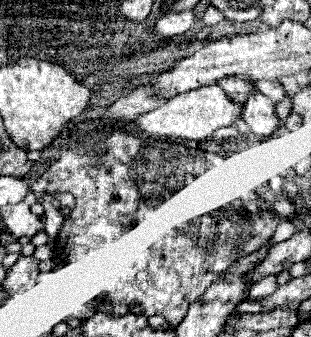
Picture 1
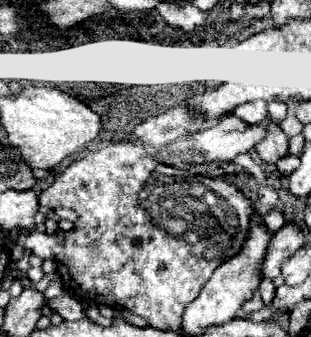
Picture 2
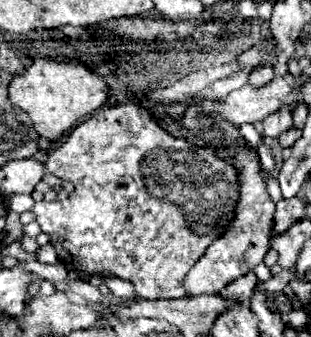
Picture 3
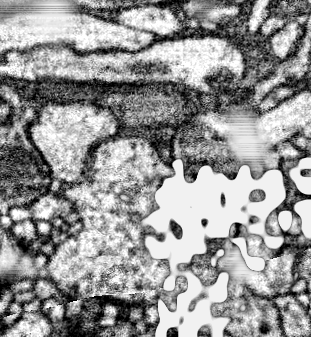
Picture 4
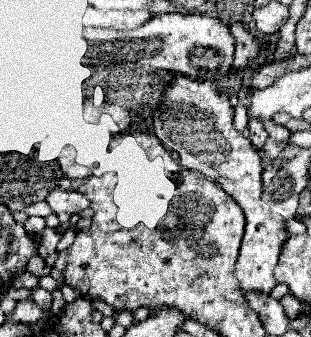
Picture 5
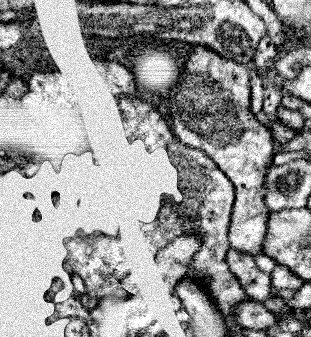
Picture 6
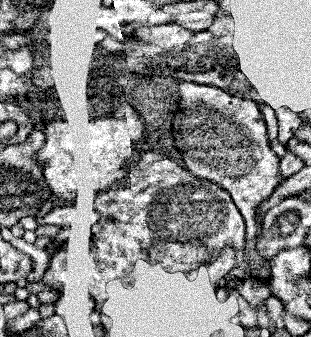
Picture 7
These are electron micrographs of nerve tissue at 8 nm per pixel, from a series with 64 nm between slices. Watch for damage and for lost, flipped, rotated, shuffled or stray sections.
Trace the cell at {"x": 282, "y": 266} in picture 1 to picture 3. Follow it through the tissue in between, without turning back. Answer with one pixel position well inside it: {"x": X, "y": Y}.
{"x": 290, "y": 211}

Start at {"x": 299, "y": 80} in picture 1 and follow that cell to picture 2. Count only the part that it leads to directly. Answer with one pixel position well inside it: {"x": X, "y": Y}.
{"x": 309, "y": 112}

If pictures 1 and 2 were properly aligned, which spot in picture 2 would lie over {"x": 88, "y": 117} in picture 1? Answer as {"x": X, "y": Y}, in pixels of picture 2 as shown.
{"x": 95, "y": 141}

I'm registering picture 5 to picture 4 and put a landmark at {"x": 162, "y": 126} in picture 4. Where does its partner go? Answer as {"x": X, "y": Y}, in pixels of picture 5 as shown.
{"x": 147, "y": 106}

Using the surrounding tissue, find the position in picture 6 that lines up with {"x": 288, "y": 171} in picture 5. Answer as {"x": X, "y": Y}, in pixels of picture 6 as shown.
{"x": 301, "y": 157}

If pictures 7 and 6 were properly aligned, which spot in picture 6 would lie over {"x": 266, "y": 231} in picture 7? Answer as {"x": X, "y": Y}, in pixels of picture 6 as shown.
{"x": 259, "y": 196}

